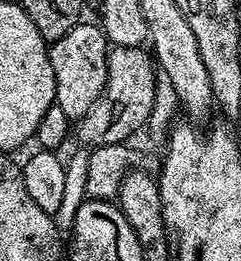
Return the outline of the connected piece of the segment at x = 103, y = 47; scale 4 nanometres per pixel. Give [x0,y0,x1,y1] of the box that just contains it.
[49,19,109,119]

